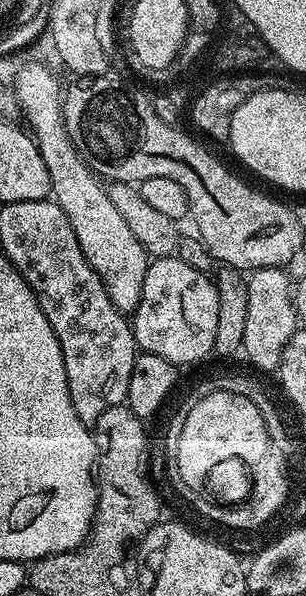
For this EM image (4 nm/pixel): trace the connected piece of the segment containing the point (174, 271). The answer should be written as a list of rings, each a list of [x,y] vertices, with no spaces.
[[[156,257],[147,266],[145,283],[141,287],[141,299],[137,303],[131,321],[131,329],[135,333],[136,346],[144,353],[161,355],[161,359],[169,359],[177,367],[195,365],[207,356],[212,356],[217,339],[217,287],[208,274],[197,271],[197,267],[189,267],[178,257]]]

